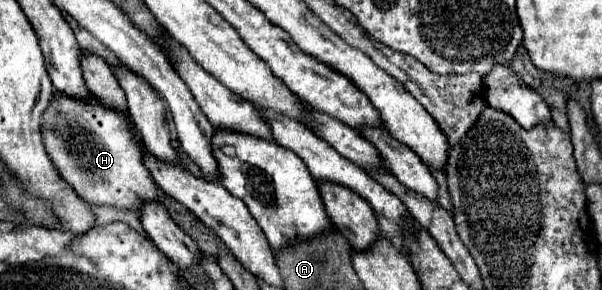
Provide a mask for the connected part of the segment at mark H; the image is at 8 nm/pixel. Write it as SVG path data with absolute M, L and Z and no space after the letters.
M53 90L51 102L41 114L39 124L43 146L53 166L79 198L93 206L111 206L117 212L133 212L137 218L141 218L145 204L155 202L163 206L169 216L183 228L183 232L187 232L193 240L217 244L217 234L209 226L195 222L191 212L169 210L169 202L163 198L163 190L157 186L143 162L145 150L143 142L139 140L139 132L127 120L129 118L123 112L119 114L117 108L105 106L93 94L89 98L73 98L65 92Z

